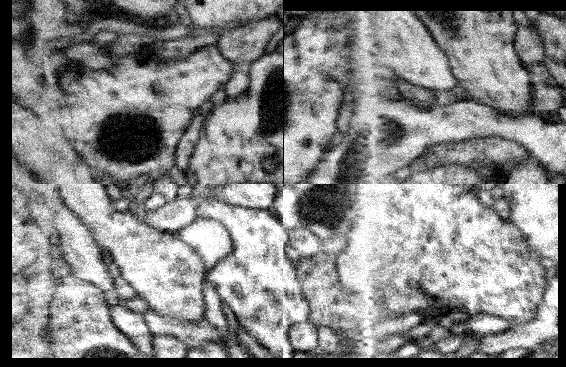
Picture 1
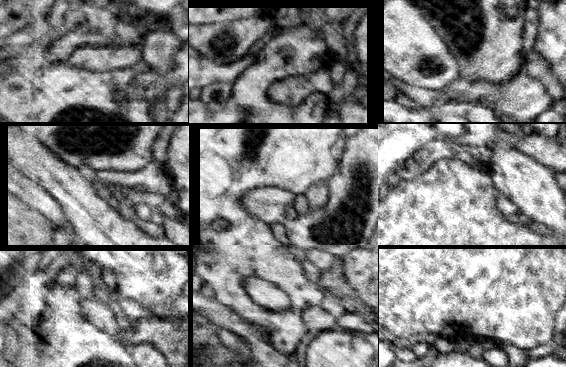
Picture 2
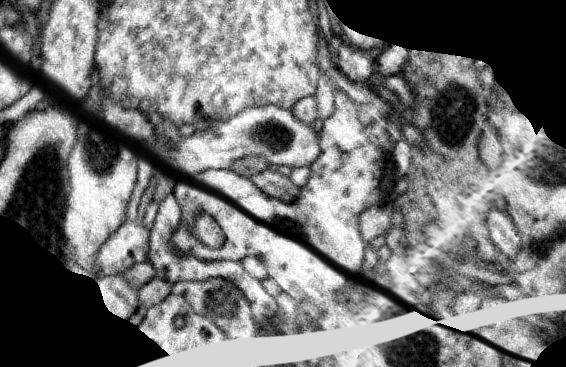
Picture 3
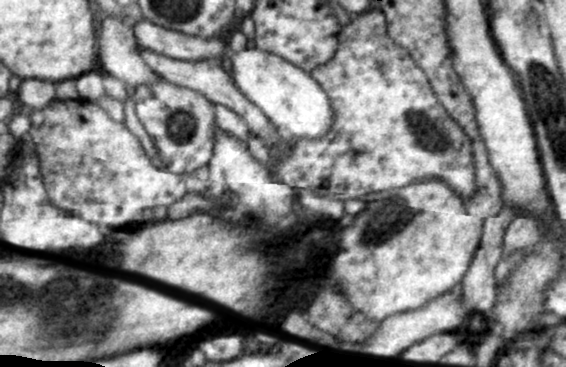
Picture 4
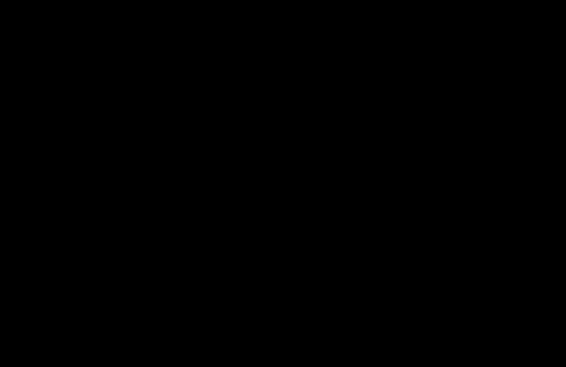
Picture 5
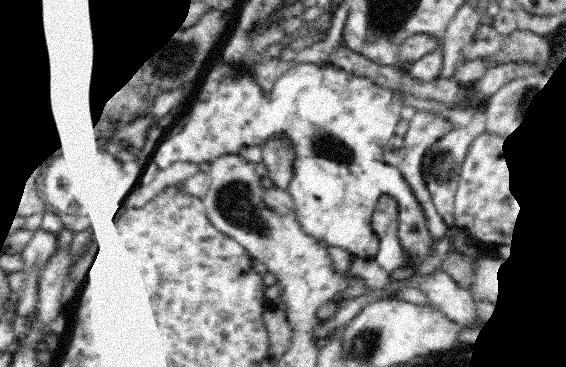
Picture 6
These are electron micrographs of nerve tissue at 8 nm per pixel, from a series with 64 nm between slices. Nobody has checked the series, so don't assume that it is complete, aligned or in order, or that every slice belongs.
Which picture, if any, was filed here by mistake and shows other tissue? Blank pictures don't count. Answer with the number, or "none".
4

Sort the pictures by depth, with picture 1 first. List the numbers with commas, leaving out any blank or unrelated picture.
1, 2, 6, 3

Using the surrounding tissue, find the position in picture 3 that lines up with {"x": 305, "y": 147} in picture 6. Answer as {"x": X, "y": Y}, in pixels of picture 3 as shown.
{"x": 285, "y": 221}

